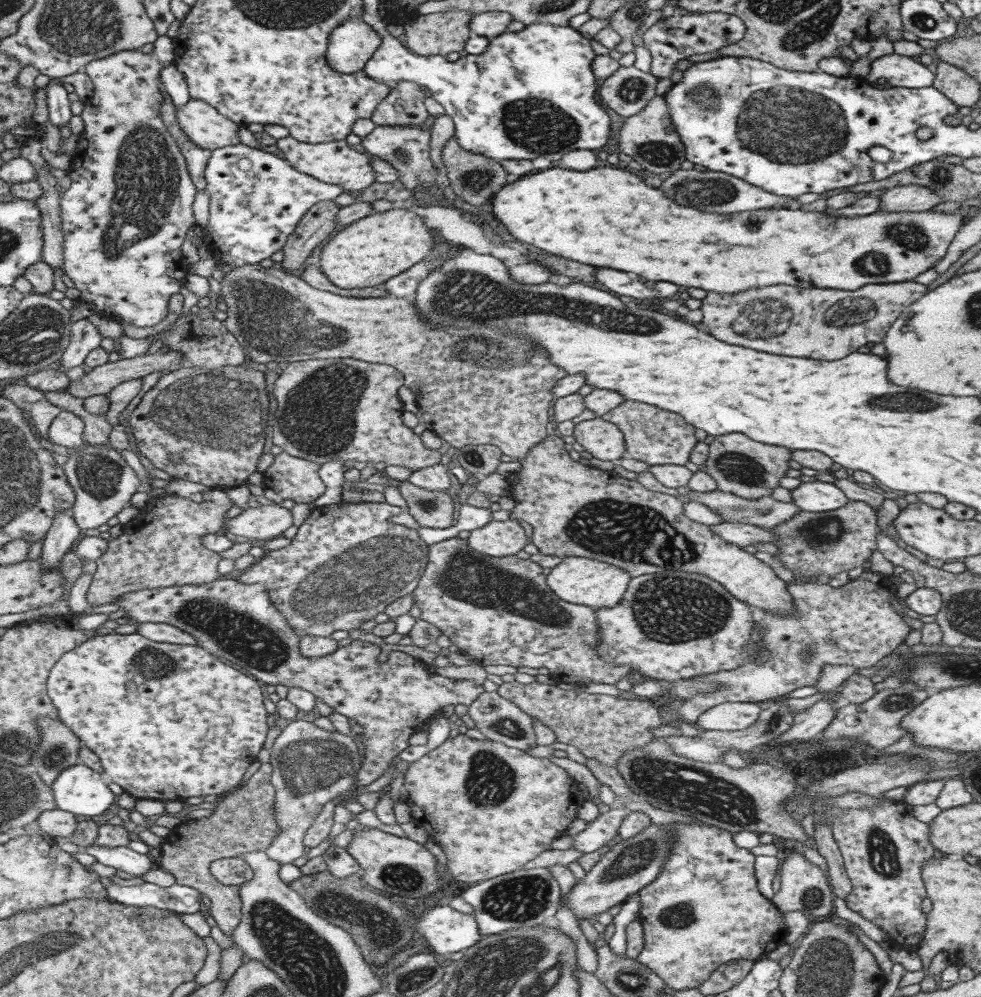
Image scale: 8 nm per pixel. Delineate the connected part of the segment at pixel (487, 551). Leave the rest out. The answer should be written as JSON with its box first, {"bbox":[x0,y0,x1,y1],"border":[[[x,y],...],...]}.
{"bbox":[467,519,528,557],"border":[[[514,519],[492,521],[482,528],[470,531],[467,543],[472,550],[491,557],[515,555],[528,544],[526,528]]]}

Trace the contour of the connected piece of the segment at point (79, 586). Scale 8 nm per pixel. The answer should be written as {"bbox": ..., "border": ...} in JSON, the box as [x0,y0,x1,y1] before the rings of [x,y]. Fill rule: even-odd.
{"bbox":[68,560,120,617],"border":[[[95,560],[85,561],[81,575],[74,582],[74,585],[70,591],[70,597],[68,599],[70,613],[68,617],[75,615],[77,616],[92,615],[93,613],[97,614],[102,613],[108,615],[110,613],[120,610],[120,608],[118,608],[118,604],[115,603],[101,604],[99,608],[98,605],[91,605],[88,602],[86,598],[87,592],[96,570],[97,564]]]}

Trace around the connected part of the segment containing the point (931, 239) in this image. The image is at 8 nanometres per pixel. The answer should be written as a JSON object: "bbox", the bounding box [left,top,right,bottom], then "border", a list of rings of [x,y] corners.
{"bbox":[491,168,962,294],"border":[[[550,168],[546,172],[538,172],[532,176],[524,176],[524,178],[516,178],[518,182],[504,186],[491,200],[491,212],[496,216],[500,223],[507,227],[508,231],[516,238],[516,245],[519,246],[536,246],[540,250],[564,256],[568,260],[576,260],[582,264],[590,264],[590,266],[600,266],[600,268],[614,268],[614,270],[622,270],[622,272],[634,272],[640,274],[644,272],[644,278],[650,278],[654,282],[658,280],[666,280],[666,282],[674,282],[680,286],[688,286],[688,288],[700,288],[707,292],[720,292],[726,294],[734,294],[734,292],[744,292],[750,286],[752,288],[764,288],[764,286],[772,286],[772,284],[787,284],[792,286],[800,286],[808,288],[836,288],[840,290],[855,291],[862,288],[865,284],[890,284],[901,283],[904,281],[913,281],[917,276],[943,260],[942,258],[948,250],[948,246],[952,244],[954,236],[958,234],[958,230],[962,228],[962,214],[946,214],[944,212],[934,212],[934,210],[926,210],[921,212],[876,212],[866,216],[853,217],[836,217],[836,215],[826,216],[826,212],[808,212],[808,210],[797,209],[796,211],[789,208],[780,208],[779,210],[754,210],[754,212],[734,212],[734,214],[714,214],[714,212],[702,212],[696,208],[688,208],[688,206],[680,206],[674,200],[670,200],[668,196],[664,196],[662,190],[646,186],[642,178],[638,178],[636,174],[630,174],[626,170],[616,170],[616,168],[594,168],[590,172],[574,172],[574,170],[562,170],[562,168]]]}

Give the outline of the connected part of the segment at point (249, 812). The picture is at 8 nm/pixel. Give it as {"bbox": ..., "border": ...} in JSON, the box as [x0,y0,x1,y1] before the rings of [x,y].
{"bbox":[157,764,280,981],"border":[[[261,764],[246,783],[230,793],[220,797],[213,809],[213,814],[202,819],[189,819],[170,830],[165,836],[161,848],[161,855],[157,866],[175,876],[179,885],[191,886],[201,894],[207,896],[211,902],[208,910],[210,916],[217,922],[217,926],[232,938],[232,945],[222,949],[220,958],[220,974],[218,978],[228,981],[240,968],[243,950],[234,942],[234,929],[238,927],[242,916],[242,903],[239,896],[239,886],[225,885],[218,882],[210,872],[210,863],[216,859],[241,857],[248,851],[265,851],[274,837],[280,833],[280,826],[274,814],[275,788],[270,782],[273,773],[271,764]]]}

